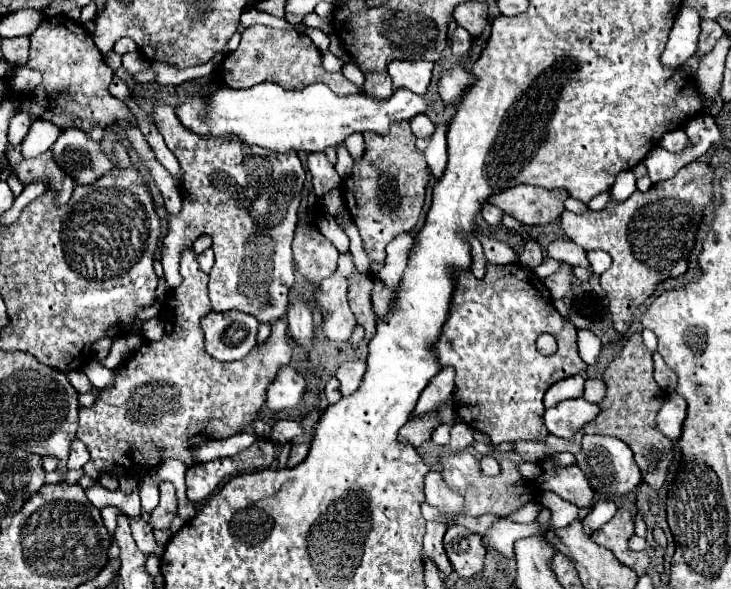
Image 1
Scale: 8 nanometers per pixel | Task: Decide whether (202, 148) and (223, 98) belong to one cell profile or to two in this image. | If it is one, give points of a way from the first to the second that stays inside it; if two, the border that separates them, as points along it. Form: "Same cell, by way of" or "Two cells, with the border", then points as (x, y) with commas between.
Two cells, with the border (175, 111), (182, 125), (186, 129), (197, 133), (197, 135), (205, 138), (209, 136), (237, 136), (237, 138), (241, 138), (247, 144)

